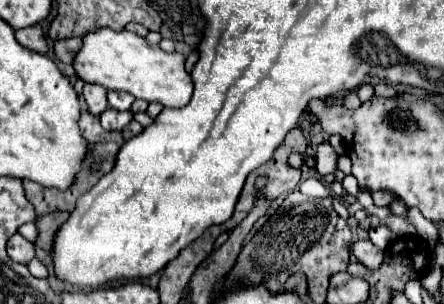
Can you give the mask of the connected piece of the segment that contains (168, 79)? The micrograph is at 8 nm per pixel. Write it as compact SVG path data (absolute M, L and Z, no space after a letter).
M100 29L84 35L84 45L78 51L74 59L74 69L80 79L86 83L98 83L110 91L128 91L138 99L144 99L148 103L160 103L162 107L184 107L188 103L188 97L192 95L194 83L190 73L184 69L186 57L182 53L166 53L158 45L150 45L144 37L130 33L130 31L112 31L112 29Z

